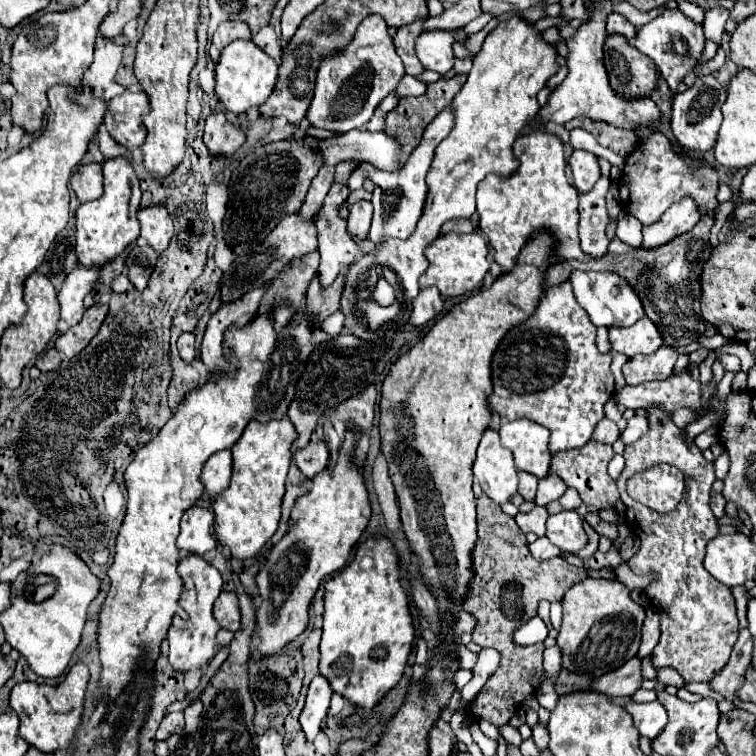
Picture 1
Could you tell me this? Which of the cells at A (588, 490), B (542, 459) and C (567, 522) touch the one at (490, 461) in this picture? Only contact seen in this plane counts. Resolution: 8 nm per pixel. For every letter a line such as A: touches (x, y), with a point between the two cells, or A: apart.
A: apart
B: touches (507, 448)
C: apart

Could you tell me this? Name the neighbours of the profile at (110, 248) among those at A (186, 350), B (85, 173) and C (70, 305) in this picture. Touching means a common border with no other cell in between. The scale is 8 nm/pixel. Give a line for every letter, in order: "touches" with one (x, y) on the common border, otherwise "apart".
A: apart
B: touches (102, 186)
C: touches (88, 267)

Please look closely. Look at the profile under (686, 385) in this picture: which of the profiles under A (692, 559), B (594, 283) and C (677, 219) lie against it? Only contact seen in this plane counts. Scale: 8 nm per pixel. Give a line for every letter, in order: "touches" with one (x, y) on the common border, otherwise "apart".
A: touches (661, 408)
B: apart
C: apart

